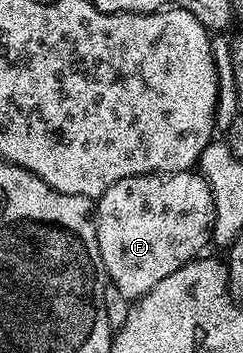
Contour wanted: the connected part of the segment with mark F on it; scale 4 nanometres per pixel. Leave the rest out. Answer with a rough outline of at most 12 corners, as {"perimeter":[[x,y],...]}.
{"perimeter":[[194,169],[129,176],[93,210],[110,285],[138,300],[212,241]]}

